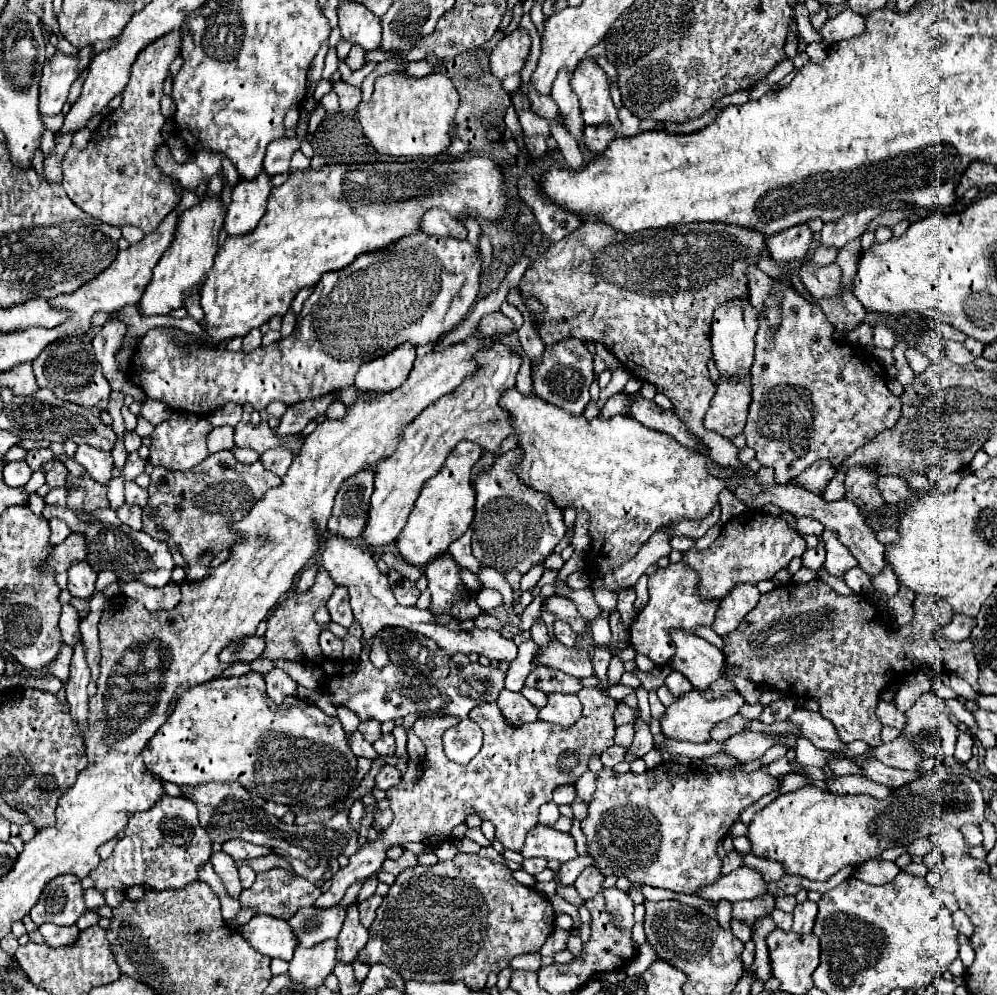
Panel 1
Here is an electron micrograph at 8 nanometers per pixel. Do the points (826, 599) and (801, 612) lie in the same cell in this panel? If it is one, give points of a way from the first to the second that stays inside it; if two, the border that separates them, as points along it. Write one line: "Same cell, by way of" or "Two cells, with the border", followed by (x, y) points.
Same cell, by way of (814, 605)

